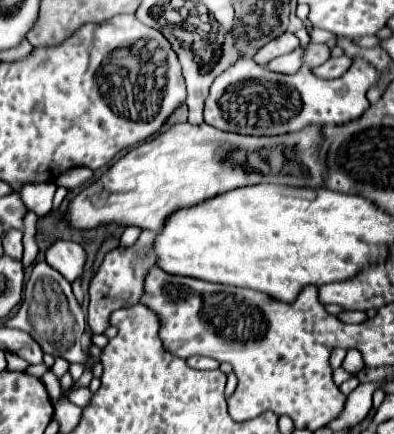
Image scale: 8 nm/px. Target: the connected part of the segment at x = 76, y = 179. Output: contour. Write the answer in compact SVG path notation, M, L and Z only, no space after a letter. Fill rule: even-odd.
M77 167L77 169L71 169L71 171L65 171L61 175L61 179L57 181L57 185L65 187L65 189L73 189L73 187L79 187L83 183L87 183L91 179L93 171L91 169L85 169L85 167Z

